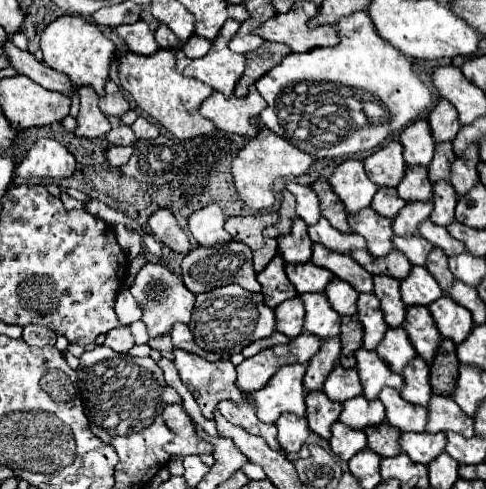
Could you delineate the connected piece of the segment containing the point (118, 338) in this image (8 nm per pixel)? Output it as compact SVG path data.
M119 326L119 328L113 328L107 332L107 338L105 338L105 346L113 348L115 352L129 352L133 348L133 334L127 326Z

